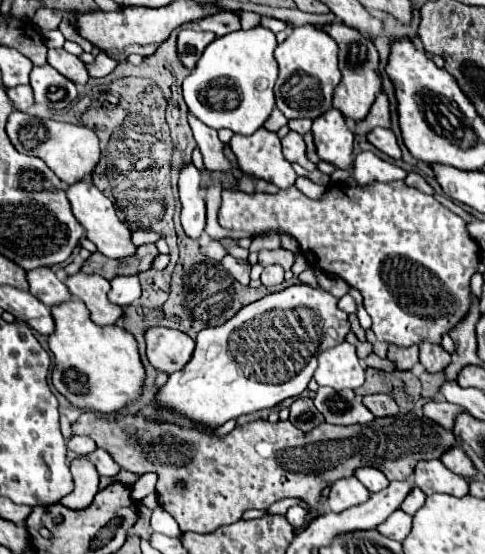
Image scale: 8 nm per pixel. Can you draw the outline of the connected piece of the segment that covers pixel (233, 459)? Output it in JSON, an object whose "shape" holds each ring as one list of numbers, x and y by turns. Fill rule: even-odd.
{"shape":[[83,413,73,423,75,435,89,435,97,447,105,449,117,465,133,473,157,473,157,495,159,505,175,517,181,531,197,531,197,533,211,533,223,525,235,523,247,509,269,509,275,501,287,497,299,497,309,503,308,514,303,529,313,521,313,517,321,515,319,493,325,485,335,483,341,477,353,475,353,469,361,465,373,465,381,469,389,481,405,481,413,473,413,465,419,459,439,459,445,449,455,445,455,437,451,431,441,429,437,423,429,421,425,415,405,413,397,417,375,419,369,425,331,425,323,423,321,427,303,433,295,429,289,421,269,423,269,421,253,421,243,427,235,427,229,435,217,439,211,429,197,429,197,427,179,427,175,423,159,423,153,419,143,417,117,417,117,419,103,419,95,413]]}

